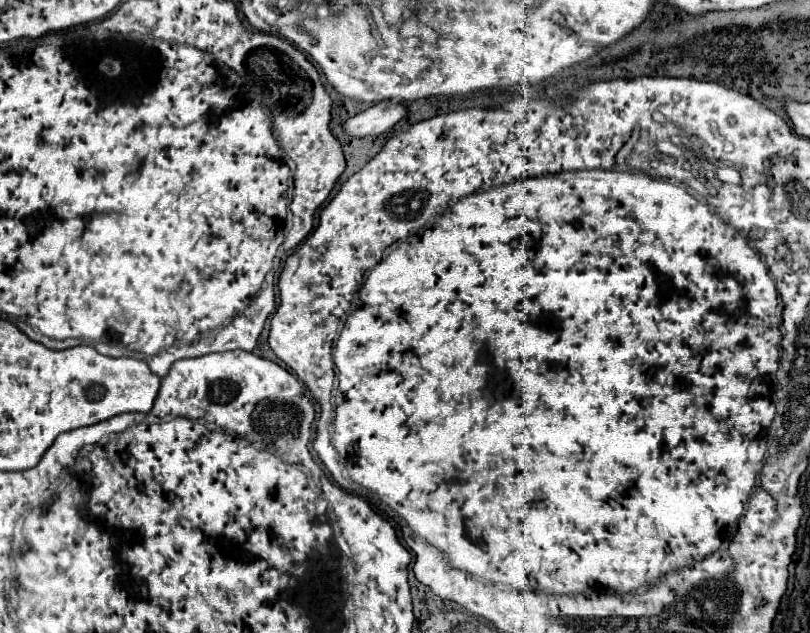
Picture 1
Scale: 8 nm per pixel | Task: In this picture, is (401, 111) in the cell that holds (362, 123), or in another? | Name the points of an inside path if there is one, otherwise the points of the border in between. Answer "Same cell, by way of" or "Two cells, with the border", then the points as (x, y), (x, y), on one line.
Same cell, by way of (381, 120)

